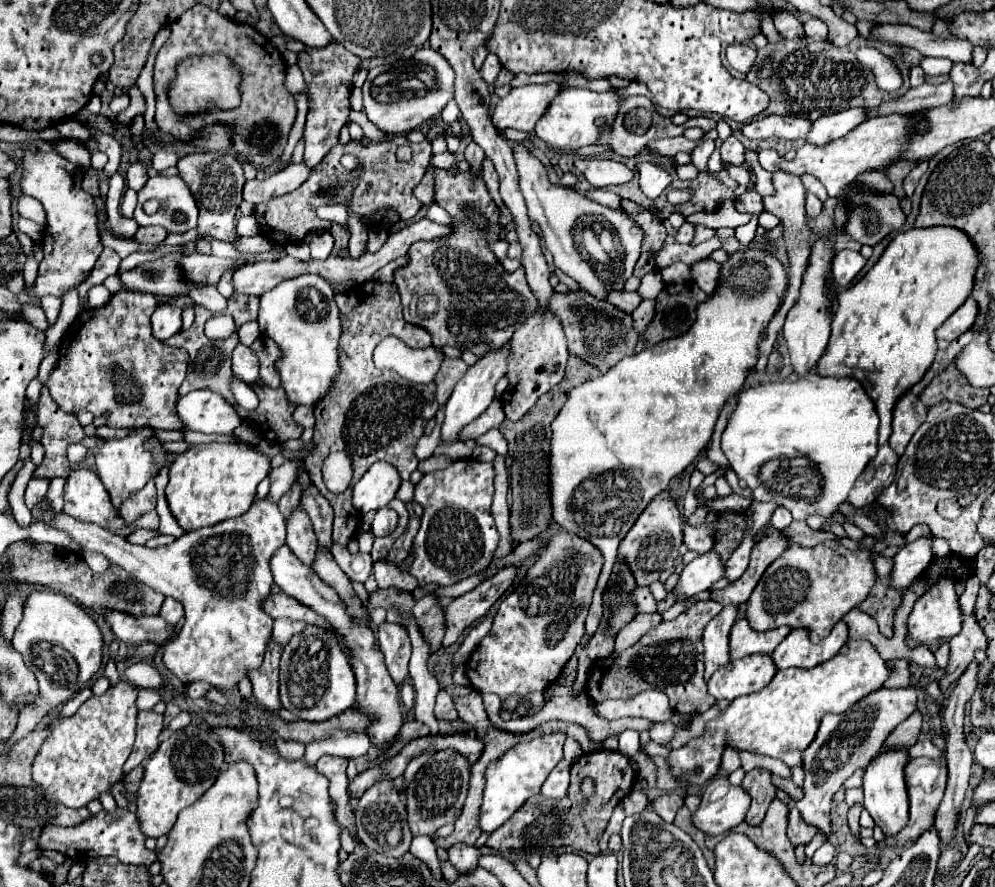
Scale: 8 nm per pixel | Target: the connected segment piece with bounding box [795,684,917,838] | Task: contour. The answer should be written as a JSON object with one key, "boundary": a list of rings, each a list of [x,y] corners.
{"boundary":[[[909,684],[907,688],[885,688],[871,692],[849,712],[843,714],[829,714],[821,720],[815,740],[805,748],[801,754],[805,782],[803,790],[805,796],[795,804],[803,816],[803,820],[815,826],[825,838],[831,834],[831,798],[843,786],[843,782],[857,770],[865,768],[869,760],[879,752],[881,744],[887,740],[889,732],[897,728],[905,718],[909,718],[917,708],[917,694],[915,686]]]}

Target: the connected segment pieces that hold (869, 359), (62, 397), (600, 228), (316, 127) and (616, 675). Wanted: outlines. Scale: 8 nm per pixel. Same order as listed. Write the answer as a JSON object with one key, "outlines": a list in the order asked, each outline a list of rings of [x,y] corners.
{"outlines":[[[[911,228],[891,240],[879,262],[863,276],[863,280],[837,294],[831,338],[815,372],[819,376],[855,378],[861,382],[881,418],[877,456],[885,456],[885,462],[881,464],[869,462],[865,472],[857,478],[853,492],[847,496],[847,502],[853,508],[873,504],[873,500],[895,480],[897,462],[893,464],[893,456],[897,454],[889,446],[893,408],[933,364],[937,352],[935,330],[971,294],[975,270],[977,250],[969,244],[969,238],[965,238],[963,232],[957,232],[957,228]]],[[[119,292],[107,306],[97,310],[85,310],[75,318],[75,322],[65,332],[65,340],[59,348],[59,364],[51,372],[47,388],[51,398],[61,410],[77,414],[79,410],[89,410],[93,416],[107,416],[105,426],[109,428],[133,428],[151,426],[155,430],[185,430],[185,424],[177,416],[177,388],[185,380],[189,354],[183,348],[167,346],[153,338],[151,334],[151,314],[157,308],[157,300],[151,294]]],[[[515,144],[513,152],[529,218],[539,222],[545,238],[545,248],[553,254],[555,266],[571,276],[579,290],[591,294],[595,300],[607,300],[611,290],[621,292],[623,284],[631,278],[639,258],[643,240],[641,228],[623,210],[611,210],[591,198],[581,196],[579,192],[565,190],[563,186],[553,186],[547,180],[545,166],[521,144]]],[[[329,44],[329,48],[309,48],[309,52],[299,54],[299,68],[305,76],[305,82],[311,92],[311,112],[307,114],[305,124],[305,166],[315,168],[323,156],[339,142],[339,132],[343,124],[347,124],[349,116],[349,94],[351,94],[351,78],[359,68],[359,58],[353,56],[347,48],[339,44]]],[[[711,598],[701,600],[689,610],[681,612],[675,620],[663,620],[659,626],[651,628],[631,648],[619,654],[613,652],[609,656],[609,662],[607,658],[595,660],[587,680],[587,696],[597,702],[605,698],[633,698],[645,690],[659,690],[667,694],[673,712],[701,714],[709,710],[715,704],[715,700],[713,696],[705,694],[701,632],[705,624],[721,610],[721,604],[713,602]]]]}

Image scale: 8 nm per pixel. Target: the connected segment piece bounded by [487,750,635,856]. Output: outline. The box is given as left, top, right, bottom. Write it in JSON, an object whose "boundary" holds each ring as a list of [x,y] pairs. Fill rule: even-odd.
{"boundary":[[[599,750],[599,752],[583,754],[571,766],[570,784],[565,798],[549,800],[543,798],[541,794],[531,796],[501,828],[497,828],[489,836],[487,846],[499,854],[511,854],[511,850],[527,854],[529,846],[535,850],[555,850],[561,846],[571,846],[575,850],[593,856],[599,854],[599,838],[605,832],[615,806],[633,788],[635,770],[631,764],[633,764],[631,758],[619,754],[617,750]],[[615,768],[619,768],[619,772]],[[583,778],[591,778],[595,782],[595,792],[589,798],[581,794]]]}

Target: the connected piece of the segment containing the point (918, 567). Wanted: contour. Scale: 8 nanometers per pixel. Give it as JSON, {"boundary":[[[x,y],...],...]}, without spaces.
{"boundary":[[[919,538],[913,544],[903,546],[893,556],[893,572],[889,574],[889,586],[895,590],[905,590],[913,580],[917,580],[931,564],[931,538]]]}

